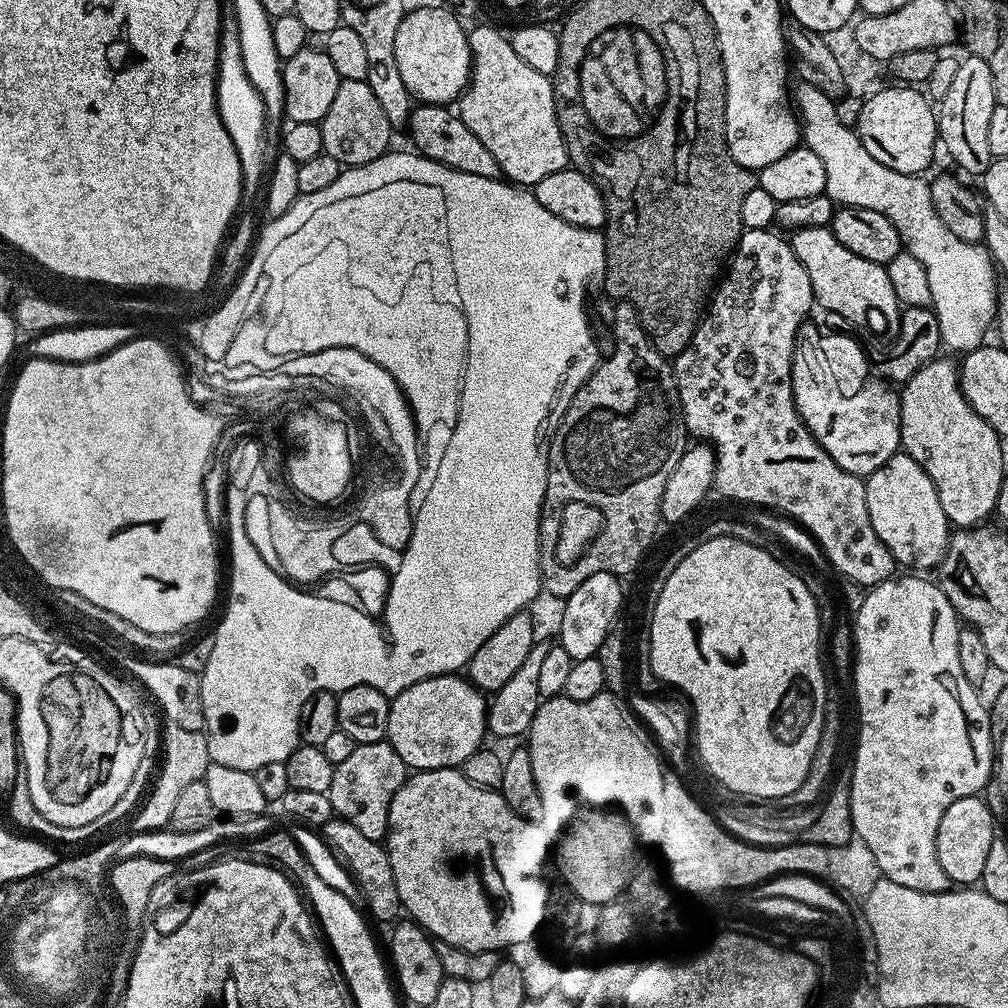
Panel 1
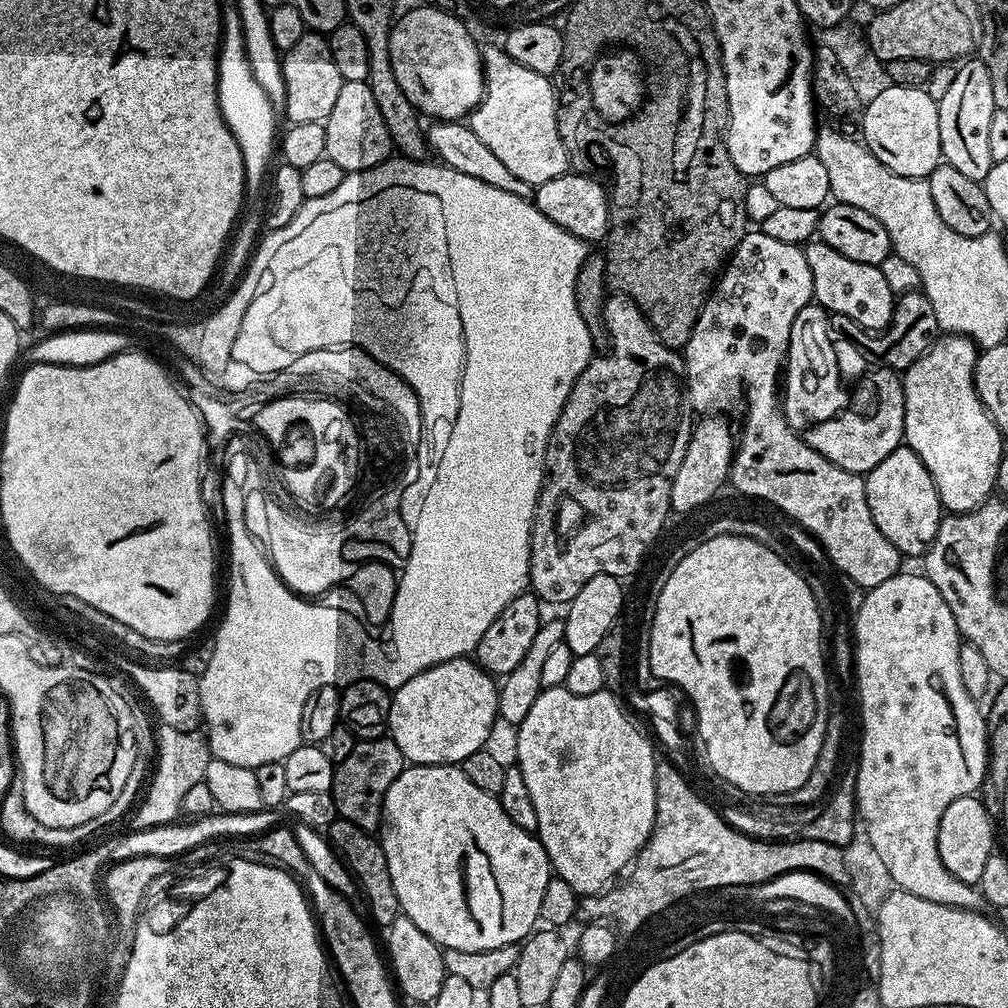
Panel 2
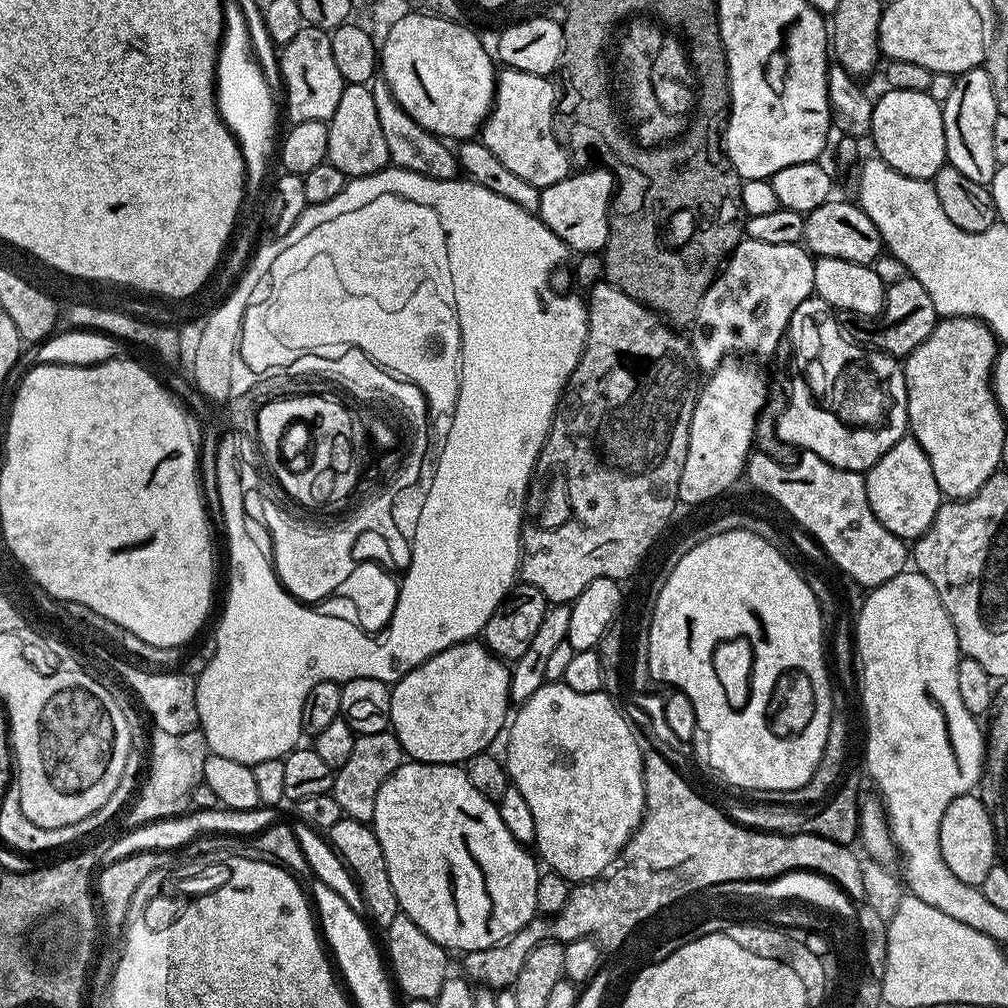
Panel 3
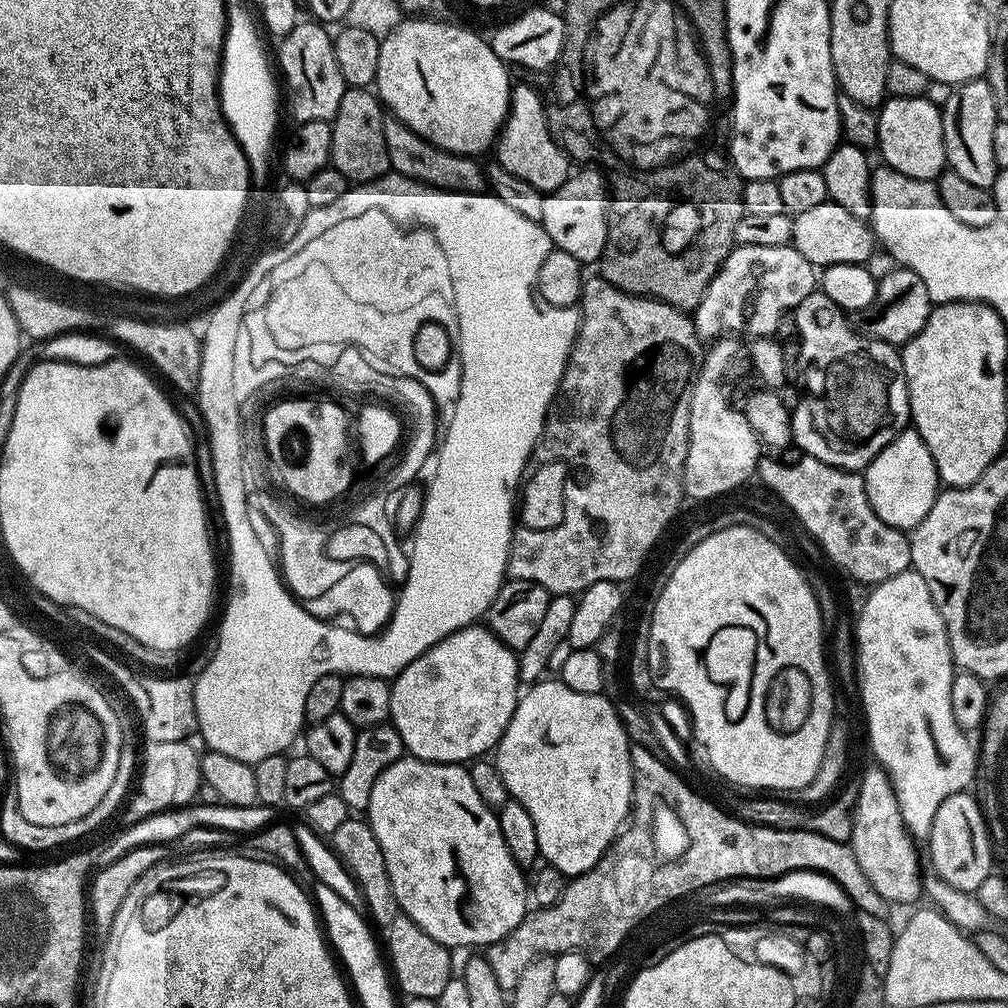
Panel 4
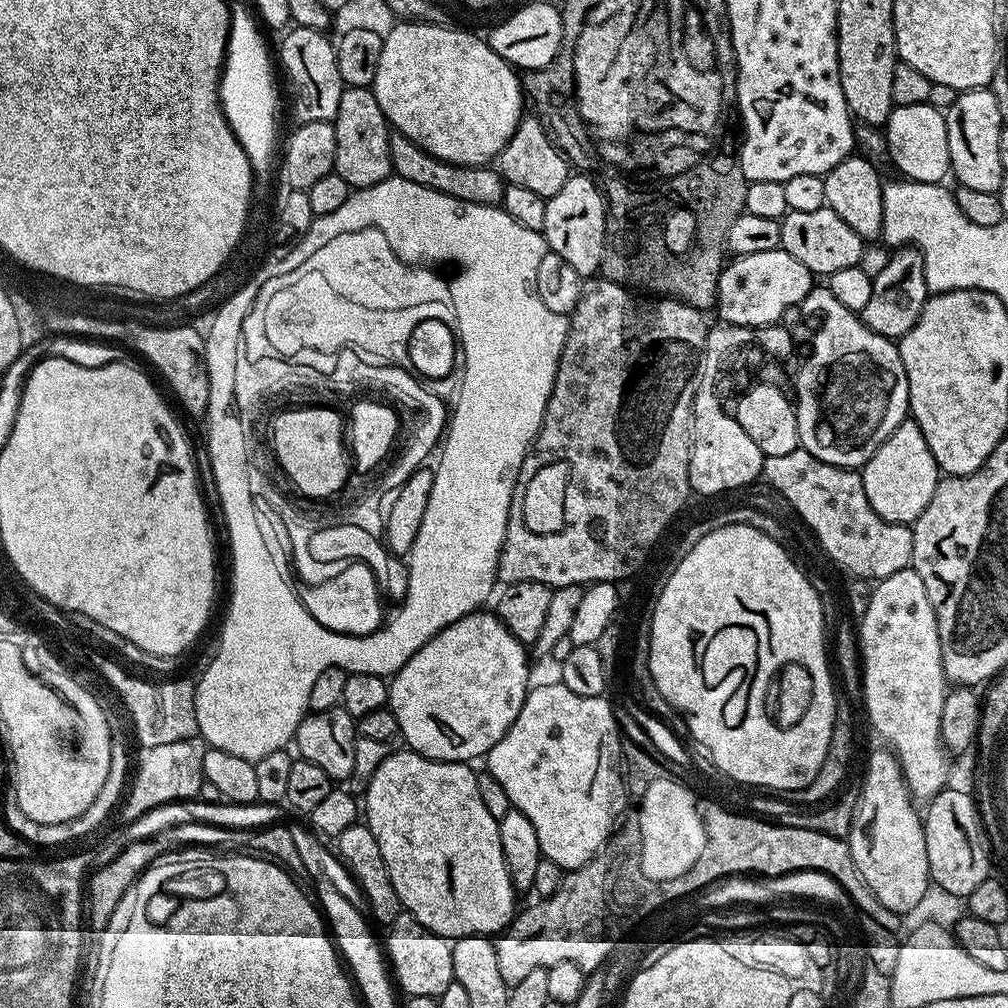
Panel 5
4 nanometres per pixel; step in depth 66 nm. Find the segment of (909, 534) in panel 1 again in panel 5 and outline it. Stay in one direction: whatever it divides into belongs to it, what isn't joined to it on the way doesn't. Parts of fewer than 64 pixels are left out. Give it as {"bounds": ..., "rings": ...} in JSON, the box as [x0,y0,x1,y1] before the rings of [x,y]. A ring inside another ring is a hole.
{"bounds":[862,418,942,525],"rings":[[[906,418],[878,446],[878,450],[862,466],[866,498],[874,510],[886,522],[913,525],[926,510],[930,498],[934,498],[936,485],[942,479],[942,473],[936,467],[934,454],[930,454],[930,446],[926,446],[926,438],[922,438],[922,430],[916,421]]]}

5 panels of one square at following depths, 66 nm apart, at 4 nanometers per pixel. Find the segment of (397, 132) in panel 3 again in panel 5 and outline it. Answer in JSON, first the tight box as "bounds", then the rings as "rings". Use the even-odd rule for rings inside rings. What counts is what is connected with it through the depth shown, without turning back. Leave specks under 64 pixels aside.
{"bounds":[389,134,506,208],"rings":[[[399,134],[389,135],[390,162],[395,175],[402,177],[406,182],[414,182],[418,186],[426,186],[430,190],[438,190],[438,194],[446,194],[458,198],[462,202],[474,202],[478,206],[495,208],[504,203],[504,189],[506,181],[495,167],[487,164],[478,166],[458,166],[447,164],[422,150],[410,138]]]}

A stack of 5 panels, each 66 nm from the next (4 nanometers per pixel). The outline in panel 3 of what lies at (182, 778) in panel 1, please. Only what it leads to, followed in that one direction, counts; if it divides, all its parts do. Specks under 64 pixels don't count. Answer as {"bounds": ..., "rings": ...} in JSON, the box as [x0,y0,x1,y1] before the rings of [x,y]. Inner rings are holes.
{"bounds":[130,730,208,826],"rings":[[[199,730],[186,734],[153,731],[150,736],[150,751],[146,756],[146,775],[139,785],[138,795],[130,804],[133,820],[131,823],[137,826],[181,815],[189,807],[192,791],[204,779],[208,755],[208,743],[203,732]]]}

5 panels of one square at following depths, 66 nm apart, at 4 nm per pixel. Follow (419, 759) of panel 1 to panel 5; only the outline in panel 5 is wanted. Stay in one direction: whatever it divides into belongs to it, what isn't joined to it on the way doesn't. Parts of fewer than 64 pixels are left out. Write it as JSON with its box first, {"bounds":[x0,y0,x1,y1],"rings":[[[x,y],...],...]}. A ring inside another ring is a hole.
{"bounds":[387,611,530,762],"rings":[[[484,611],[466,614],[434,634],[434,638],[430,638],[430,642],[426,642],[426,646],[422,646],[422,650],[418,650],[418,654],[391,677],[387,707],[394,718],[398,718],[405,745],[431,760],[473,762],[479,756],[480,759],[487,757],[506,730],[510,730],[514,718],[518,718],[518,710],[522,710],[530,691],[525,645],[506,630],[495,611]]]}

